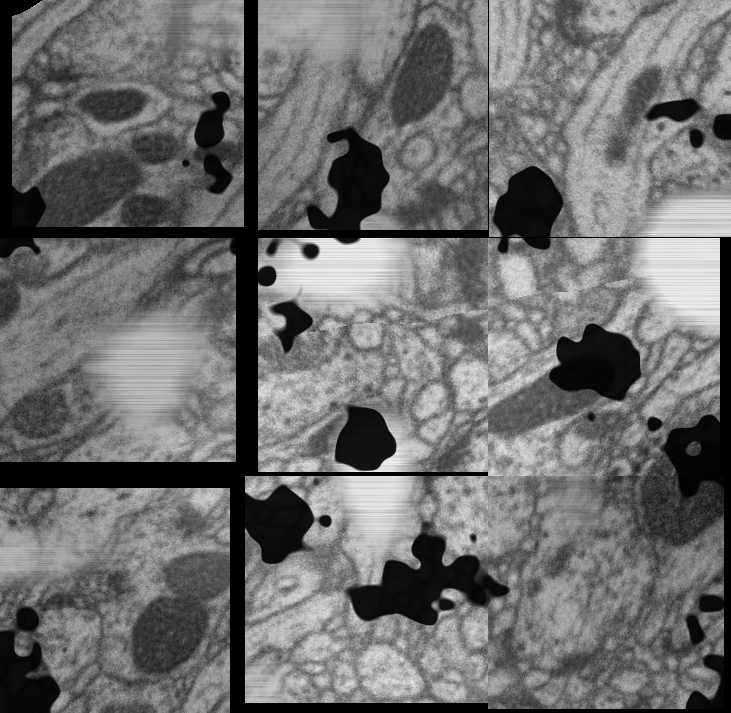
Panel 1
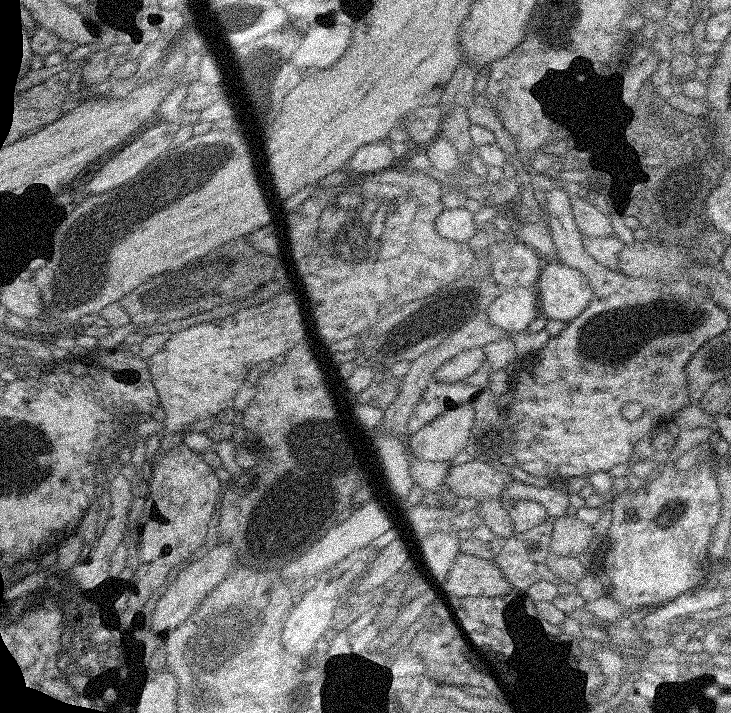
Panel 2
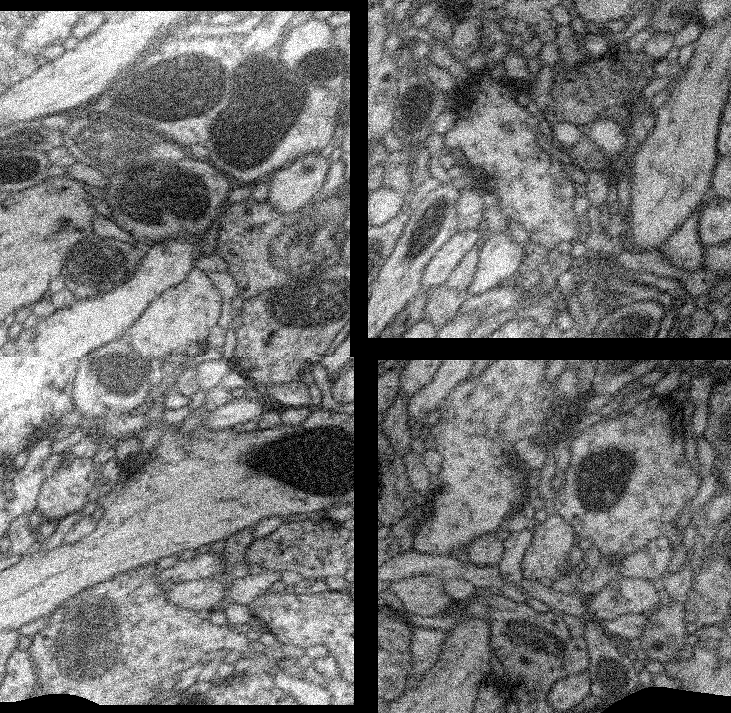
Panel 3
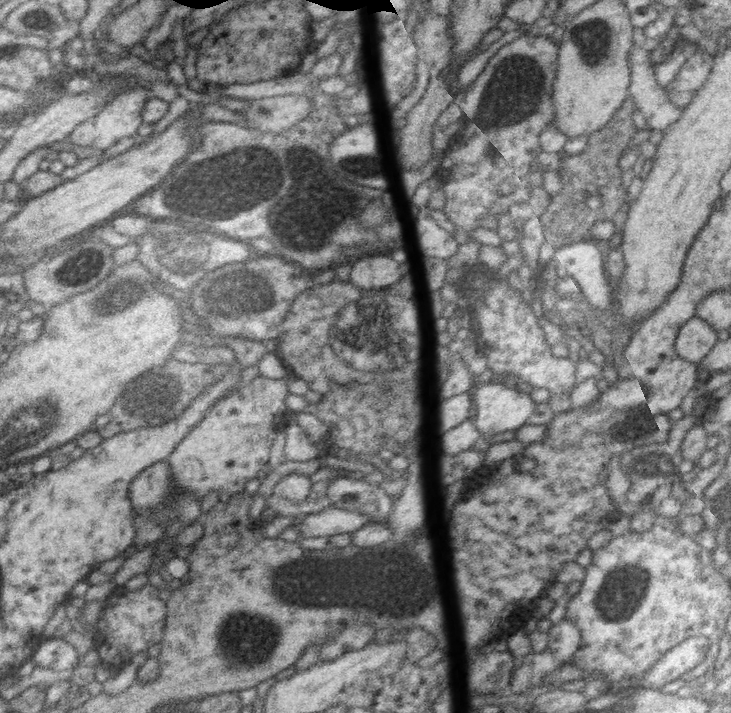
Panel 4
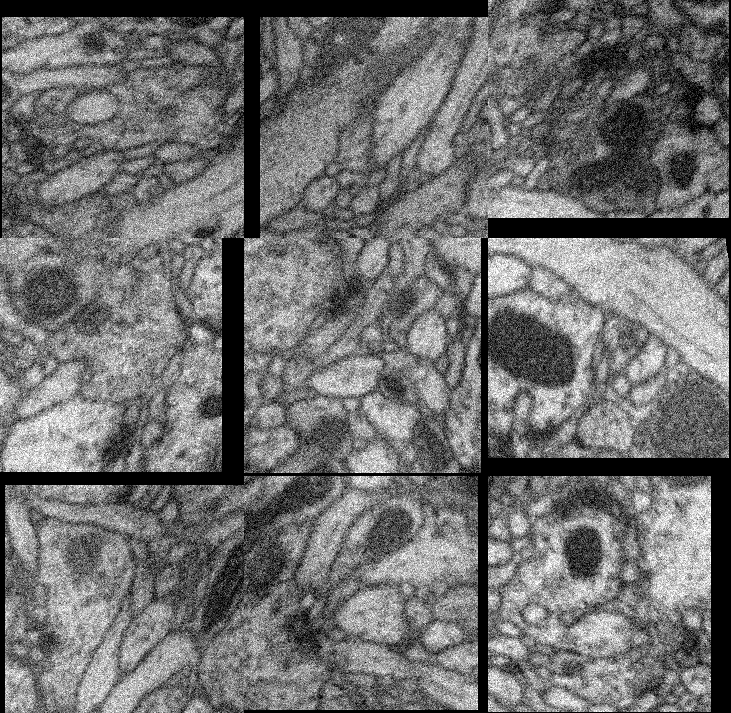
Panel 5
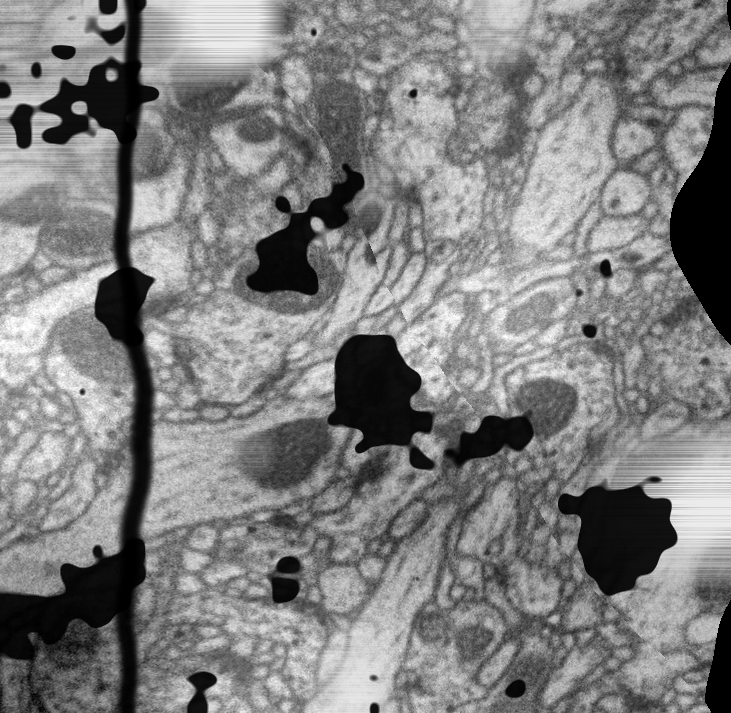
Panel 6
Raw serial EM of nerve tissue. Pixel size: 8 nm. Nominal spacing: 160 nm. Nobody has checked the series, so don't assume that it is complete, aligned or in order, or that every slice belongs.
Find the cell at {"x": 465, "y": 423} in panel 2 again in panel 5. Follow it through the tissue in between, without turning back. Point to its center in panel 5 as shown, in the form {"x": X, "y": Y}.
{"x": 379, "y": 466}

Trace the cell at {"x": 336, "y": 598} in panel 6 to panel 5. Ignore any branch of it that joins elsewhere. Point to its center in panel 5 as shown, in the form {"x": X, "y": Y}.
{"x": 374, "y": 615}

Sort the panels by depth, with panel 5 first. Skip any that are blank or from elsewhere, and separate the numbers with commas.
5, 2, 1, 4, 3, 6

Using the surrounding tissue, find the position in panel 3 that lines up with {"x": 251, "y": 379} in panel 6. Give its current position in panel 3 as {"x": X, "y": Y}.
{"x": 291, "y": 383}

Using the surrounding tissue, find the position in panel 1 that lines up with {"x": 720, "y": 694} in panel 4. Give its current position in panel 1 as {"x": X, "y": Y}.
{"x": 643, "y": 657}

